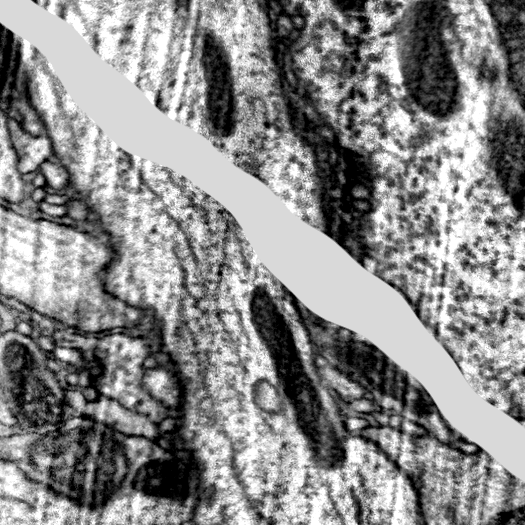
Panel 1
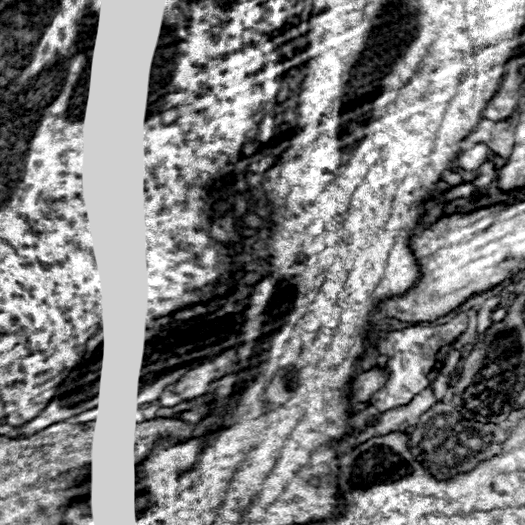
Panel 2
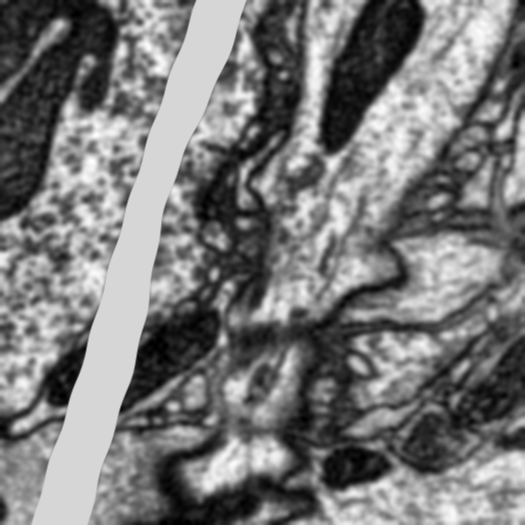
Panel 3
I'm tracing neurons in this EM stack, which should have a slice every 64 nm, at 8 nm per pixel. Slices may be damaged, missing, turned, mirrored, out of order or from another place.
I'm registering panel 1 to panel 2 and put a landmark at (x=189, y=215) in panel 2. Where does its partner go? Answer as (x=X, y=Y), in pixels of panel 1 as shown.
(x=382, y=192)

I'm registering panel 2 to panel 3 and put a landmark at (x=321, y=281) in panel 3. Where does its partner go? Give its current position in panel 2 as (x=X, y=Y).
(x=348, y=282)

